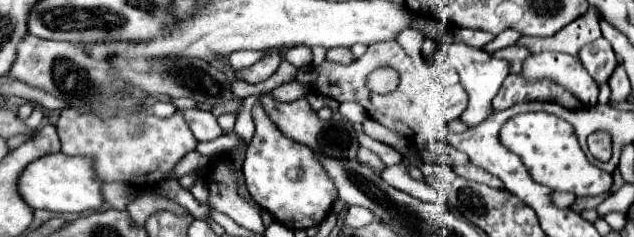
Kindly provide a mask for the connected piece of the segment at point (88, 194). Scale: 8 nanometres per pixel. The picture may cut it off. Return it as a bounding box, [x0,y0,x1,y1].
[19,152,105,212]

